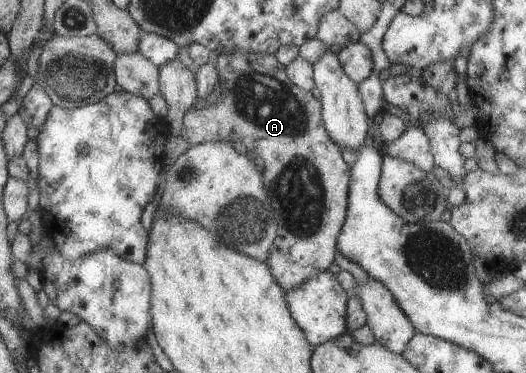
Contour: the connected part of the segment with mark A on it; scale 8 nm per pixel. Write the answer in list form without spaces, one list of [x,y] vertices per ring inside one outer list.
[[[235,49],[231,51],[231,53],[217,54],[214,57],[214,62],[223,91],[215,106],[198,111],[192,109],[188,113],[185,113],[180,136],[187,140],[191,146],[206,142],[226,142],[227,144],[233,144],[239,141],[245,144],[249,152],[253,151],[253,154],[261,157],[261,159],[265,161],[265,169],[263,169],[262,172],[264,177],[264,187],[267,189],[268,199],[271,201],[273,209],[275,209],[274,217],[276,227],[278,228],[276,230],[276,239],[272,244],[273,251],[266,263],[269,265],[277,283],[279,283],[282,288],[287,291],[297,285],[300,285],[301,283],[307,282],[312,276],[315,275],[315,273],[319,271],[326,271],[335,260],[335,255],[338,253],[338,238],[341,234],[348,209],[348,194],[350,189],[349,165],[345,163],[345,159],[342,157],[341,148],[331,140],[329,133],[324,127],[322,104],[315,99],[311,92],[293,85],[293,83],[288,79],[286,67],[281,65],[273,54],[261,54],[254,52],[248,53]]]

